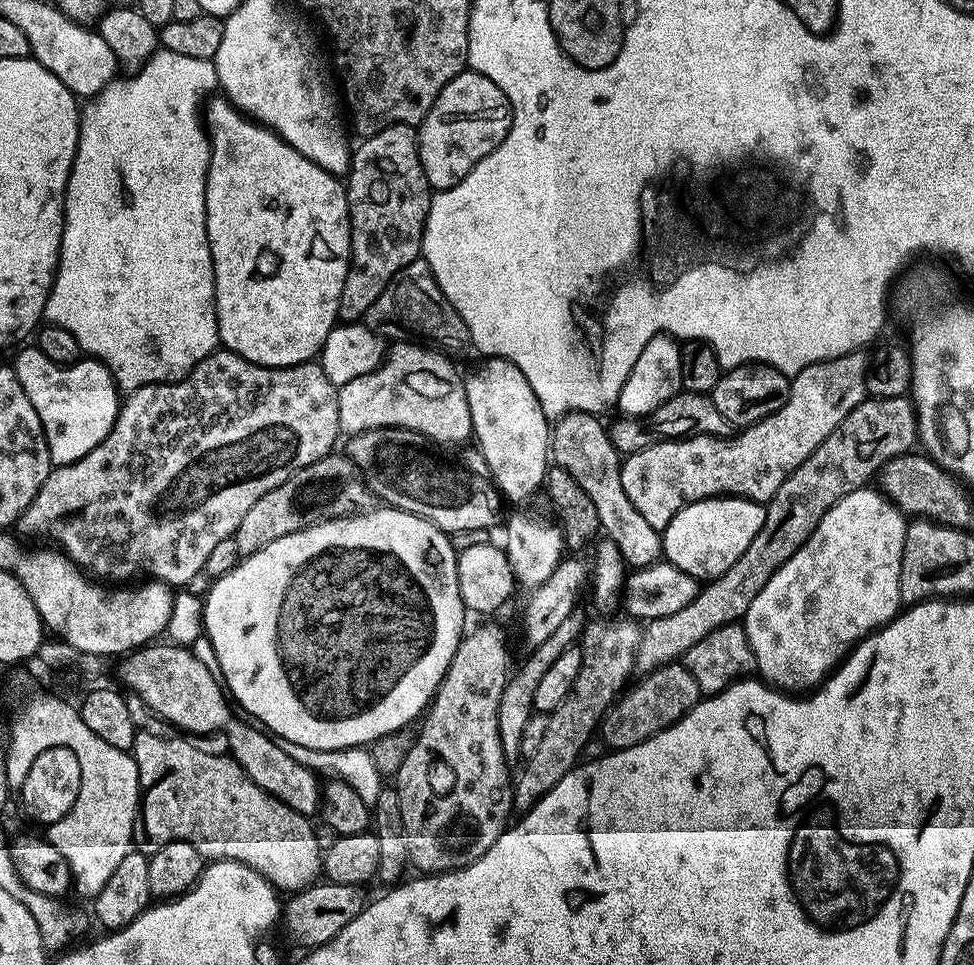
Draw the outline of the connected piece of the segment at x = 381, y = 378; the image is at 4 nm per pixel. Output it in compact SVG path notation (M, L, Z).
M399 342L393 343L393 348L389 347L385 351L384 359L381 360L380 365L374 369L370 374L362 374L362 378L354 378L354 382L346 382L339 385L336 397L338 398L338 422L340 423L340 431L344 434L355 434L358 432L365 432L371 428L405 428L411 432L422 434L426 438L430 438L433 442L441 446L460 446L465 442L473 439L472 422L470 418L470 409L467 406L466 390L464 389L464 381L461 373L456 373L456 368L451 364L447 355L433 352L430 348L421 348L419 344L402 344Z

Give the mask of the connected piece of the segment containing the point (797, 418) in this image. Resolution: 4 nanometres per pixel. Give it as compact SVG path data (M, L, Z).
M857 350L848 353L846 356L839 356L833 360L828 360L824 364L811 364L801 370L797 376L791 377L790 387L788 389L788 401L782 406L782 410L778 410L774 414L770 414L764 420L759 420L756 424L747 425L743 430L737 431L730 436L686 436L682 440L659 440L657 444L646 446L637 452L627 453L623 457L620 465L620 477L622 478L622 490L626 490L626 498L630 498L630 502L634 502L634 506L638 510L638 514L642 514L642 518L651 520L652 525L657 530L663 530L668 524L670 518L674 518L674 514L679 508L686 504L692 504L696 500L708 500L712 496L741 496L747 500L759 500L767 502L772 499L772 495L778 490L778 486L782 486L782 482L789 474L794 471L806 458L810 458L810 454L833 430L845 420L851 412L858 407L866 398L864 391L864 373L867 369L869 357L863 356L863 351Z

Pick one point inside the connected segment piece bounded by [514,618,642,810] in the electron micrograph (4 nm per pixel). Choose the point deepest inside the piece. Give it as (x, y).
(608, 647)

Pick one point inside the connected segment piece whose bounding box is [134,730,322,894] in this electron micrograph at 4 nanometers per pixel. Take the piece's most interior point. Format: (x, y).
(186, 794)

